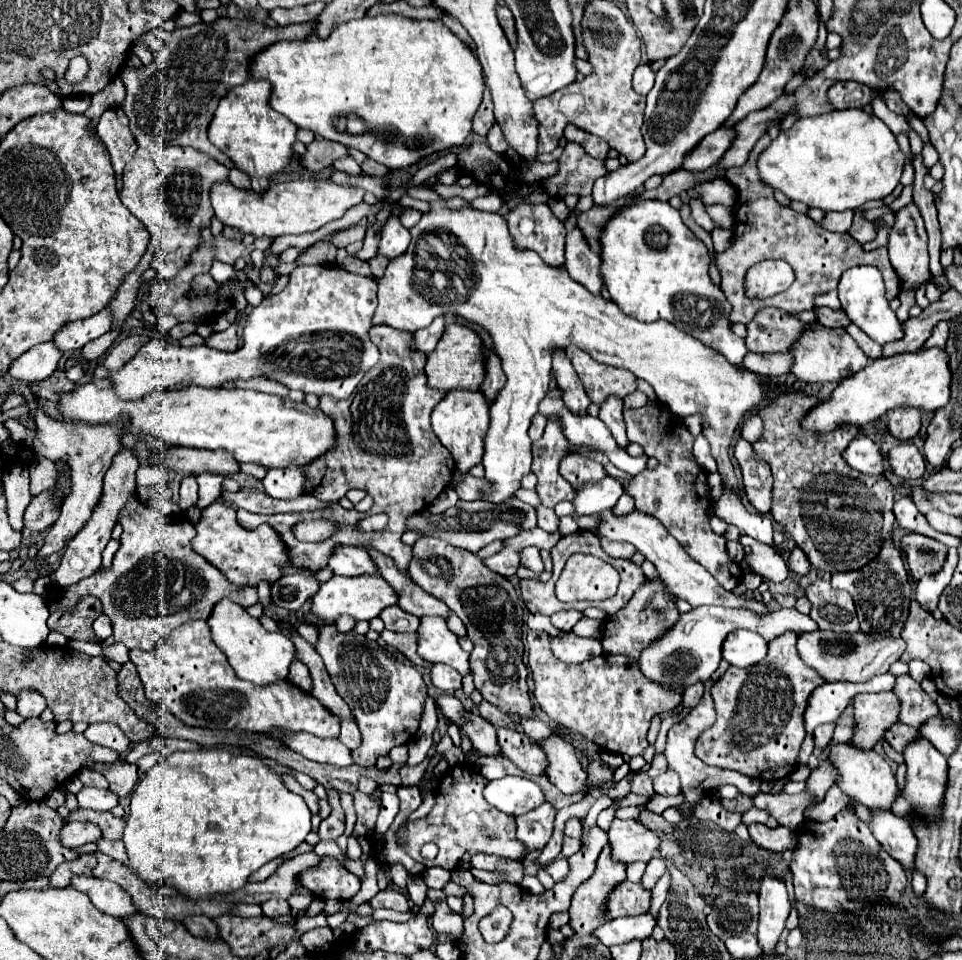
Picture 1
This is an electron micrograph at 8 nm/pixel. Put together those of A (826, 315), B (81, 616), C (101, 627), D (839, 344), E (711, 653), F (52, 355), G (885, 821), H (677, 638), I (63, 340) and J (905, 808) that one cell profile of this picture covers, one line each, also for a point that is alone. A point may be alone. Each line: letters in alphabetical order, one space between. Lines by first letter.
A
B
C
D
E H
F
G
I
J

